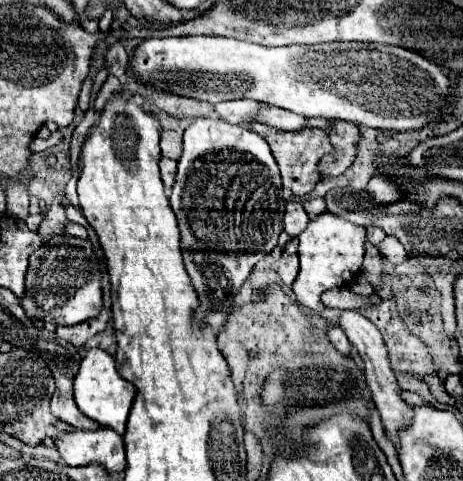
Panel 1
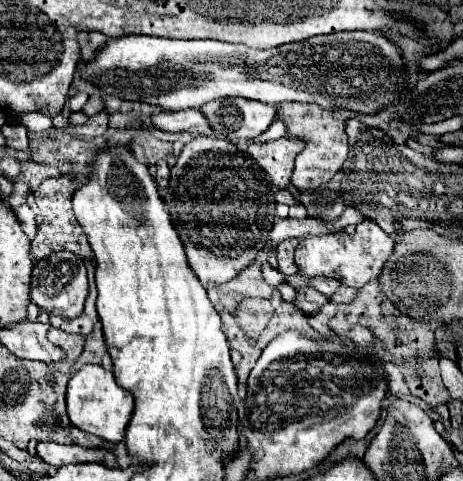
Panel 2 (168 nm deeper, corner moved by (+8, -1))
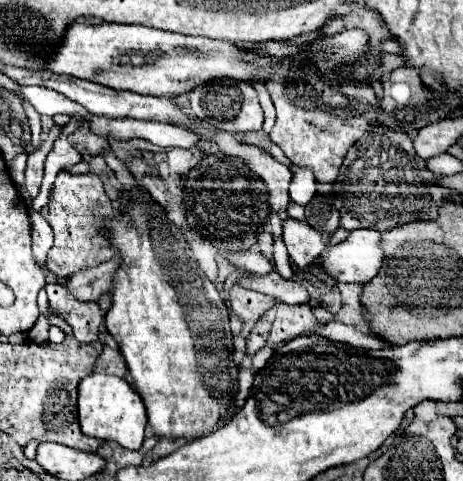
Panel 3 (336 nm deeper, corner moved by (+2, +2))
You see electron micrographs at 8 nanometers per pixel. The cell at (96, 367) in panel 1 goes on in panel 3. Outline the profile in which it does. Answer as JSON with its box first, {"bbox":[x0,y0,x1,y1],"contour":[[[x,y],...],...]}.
{"bbox":[78,374,146,450],"contour":[[[88,374],[78,386],[78,418],[86,436],[114,440],[128,450],[140,450],[146,428],[146,408],[142,398],[120,376]]]}

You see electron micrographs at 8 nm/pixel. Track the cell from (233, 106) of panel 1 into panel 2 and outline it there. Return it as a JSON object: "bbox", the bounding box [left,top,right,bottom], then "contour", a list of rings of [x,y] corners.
{"bbox":[150,109,214,135],"contour":[[[198,109],[160,111],[160,113],[154,113],[150,119],[152,119],[152,127],[160,131],[168,131],[168,133],[180,133],[180,131],[188,131],[190,135],[212,135],[214,133]]]}

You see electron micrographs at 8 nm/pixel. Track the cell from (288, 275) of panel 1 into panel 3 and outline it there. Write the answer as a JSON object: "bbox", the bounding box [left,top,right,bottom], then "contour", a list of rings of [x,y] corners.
{"bbox":[284,218,326,268],"contour":[[[290,218],[284,222],[284,244],[288,248],[290,258],[300,268],[308,268],[314,256],[318,256],[326,246],[326,238],[314,228],[310,228],[306,222]]]}

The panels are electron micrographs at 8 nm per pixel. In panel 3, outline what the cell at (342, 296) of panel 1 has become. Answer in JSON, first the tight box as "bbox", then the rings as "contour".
{"bbox":[238,272,310,304],"contour":[[[270,272],[266,276],[256,276],[256,274],[244,276],[238,284],[250,290],[268,294],[278,302],[286,302],[286,304],[304,304],[310,300],[310,294],[308,290],[304,290],[302,284],[294,280],[284,280],[278,272]]]}

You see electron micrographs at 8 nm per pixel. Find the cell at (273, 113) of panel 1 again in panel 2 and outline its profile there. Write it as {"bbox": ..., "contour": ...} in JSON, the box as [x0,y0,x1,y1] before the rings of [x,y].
{"bbox":[200,97,276,139],"contour":[[[228,97],[226,105],[220,101],[210,101],[202,105],[200,111],[216,133],[232,139],[258,137],[276,119],[276,109],[244,97]]]}

